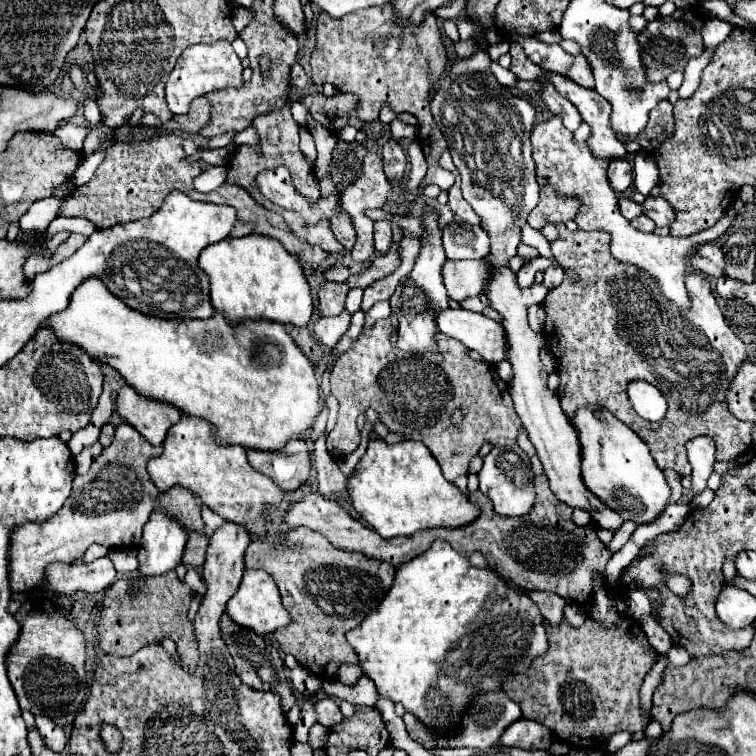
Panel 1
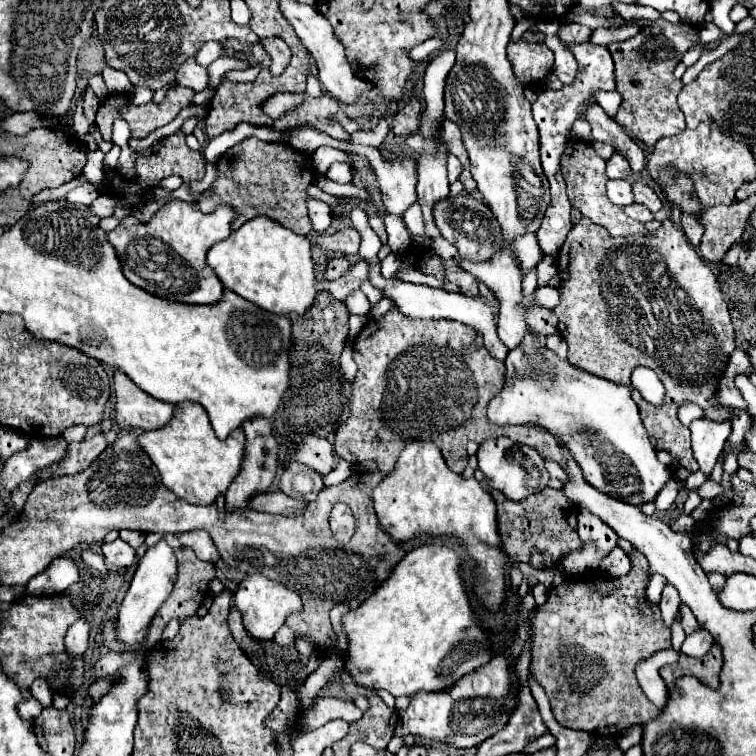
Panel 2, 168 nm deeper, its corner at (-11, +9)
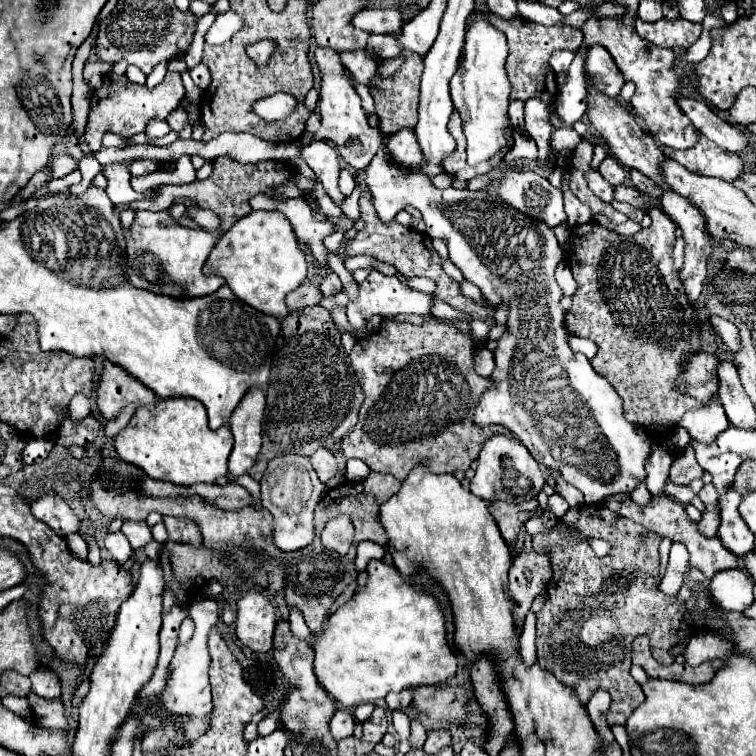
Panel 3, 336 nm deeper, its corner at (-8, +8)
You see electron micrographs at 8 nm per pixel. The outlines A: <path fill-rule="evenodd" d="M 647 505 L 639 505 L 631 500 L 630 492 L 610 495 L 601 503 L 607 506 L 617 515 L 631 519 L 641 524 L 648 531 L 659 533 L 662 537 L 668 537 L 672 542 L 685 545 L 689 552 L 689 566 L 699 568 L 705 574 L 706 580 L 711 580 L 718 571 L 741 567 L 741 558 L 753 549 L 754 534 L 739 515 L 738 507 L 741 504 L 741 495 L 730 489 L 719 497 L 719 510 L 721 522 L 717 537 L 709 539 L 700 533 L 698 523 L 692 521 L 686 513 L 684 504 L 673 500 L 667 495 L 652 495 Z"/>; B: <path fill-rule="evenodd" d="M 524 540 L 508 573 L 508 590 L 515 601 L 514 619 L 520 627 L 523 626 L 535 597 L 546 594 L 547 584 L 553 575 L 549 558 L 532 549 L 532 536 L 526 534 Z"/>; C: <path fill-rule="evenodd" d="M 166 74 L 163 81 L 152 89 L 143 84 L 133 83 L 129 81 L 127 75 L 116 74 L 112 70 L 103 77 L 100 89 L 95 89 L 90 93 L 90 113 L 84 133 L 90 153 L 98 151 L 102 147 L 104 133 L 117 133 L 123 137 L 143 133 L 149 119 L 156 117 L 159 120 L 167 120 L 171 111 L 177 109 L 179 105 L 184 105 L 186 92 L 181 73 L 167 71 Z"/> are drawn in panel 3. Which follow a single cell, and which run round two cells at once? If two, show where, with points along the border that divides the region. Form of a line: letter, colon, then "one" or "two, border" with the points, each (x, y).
A: two, border (717, 536), (718, 540), (740, 559)
B: one
C: one

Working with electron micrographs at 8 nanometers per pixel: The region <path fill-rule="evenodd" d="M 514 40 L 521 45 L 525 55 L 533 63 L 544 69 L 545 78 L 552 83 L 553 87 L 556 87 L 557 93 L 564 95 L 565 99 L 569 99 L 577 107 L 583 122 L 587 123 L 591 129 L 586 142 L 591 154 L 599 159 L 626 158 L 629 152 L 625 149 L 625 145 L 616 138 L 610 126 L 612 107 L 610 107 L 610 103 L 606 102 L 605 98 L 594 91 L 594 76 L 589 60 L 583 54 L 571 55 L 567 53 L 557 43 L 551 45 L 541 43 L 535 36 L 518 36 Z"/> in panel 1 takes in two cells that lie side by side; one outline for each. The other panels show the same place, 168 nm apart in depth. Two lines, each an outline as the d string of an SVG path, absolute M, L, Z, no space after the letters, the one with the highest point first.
M518 36L514 40L521 45L525 55L544 69L545 73L558 73L578 83L581 87L594 89L593 71L589 60L583 54L571 55L564 51L561 45L541 43L535 36Z
M546 72L545 78L556 87L557 93L569 99L591 129L587 138L591 154L599 159L626 158L629 153L625 145L620 142L610 126L612 107L605 98L596 93L594 89L586 89L568 77L558 73Z

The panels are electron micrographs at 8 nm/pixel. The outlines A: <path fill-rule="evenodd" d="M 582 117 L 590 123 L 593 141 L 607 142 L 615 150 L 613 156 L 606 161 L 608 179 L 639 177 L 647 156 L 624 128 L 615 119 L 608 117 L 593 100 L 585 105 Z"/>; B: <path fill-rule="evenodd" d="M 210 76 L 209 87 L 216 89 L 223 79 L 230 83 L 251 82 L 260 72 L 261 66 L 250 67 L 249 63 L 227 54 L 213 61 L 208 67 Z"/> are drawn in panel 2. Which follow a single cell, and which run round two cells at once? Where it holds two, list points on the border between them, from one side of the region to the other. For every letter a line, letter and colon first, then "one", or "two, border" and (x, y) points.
A: two, border (615, 152), (617, 151), (628, 163), (634, 175)
B: two, border (249, 68), (245, 70), (230, 69), (223, 75), (223, 78)

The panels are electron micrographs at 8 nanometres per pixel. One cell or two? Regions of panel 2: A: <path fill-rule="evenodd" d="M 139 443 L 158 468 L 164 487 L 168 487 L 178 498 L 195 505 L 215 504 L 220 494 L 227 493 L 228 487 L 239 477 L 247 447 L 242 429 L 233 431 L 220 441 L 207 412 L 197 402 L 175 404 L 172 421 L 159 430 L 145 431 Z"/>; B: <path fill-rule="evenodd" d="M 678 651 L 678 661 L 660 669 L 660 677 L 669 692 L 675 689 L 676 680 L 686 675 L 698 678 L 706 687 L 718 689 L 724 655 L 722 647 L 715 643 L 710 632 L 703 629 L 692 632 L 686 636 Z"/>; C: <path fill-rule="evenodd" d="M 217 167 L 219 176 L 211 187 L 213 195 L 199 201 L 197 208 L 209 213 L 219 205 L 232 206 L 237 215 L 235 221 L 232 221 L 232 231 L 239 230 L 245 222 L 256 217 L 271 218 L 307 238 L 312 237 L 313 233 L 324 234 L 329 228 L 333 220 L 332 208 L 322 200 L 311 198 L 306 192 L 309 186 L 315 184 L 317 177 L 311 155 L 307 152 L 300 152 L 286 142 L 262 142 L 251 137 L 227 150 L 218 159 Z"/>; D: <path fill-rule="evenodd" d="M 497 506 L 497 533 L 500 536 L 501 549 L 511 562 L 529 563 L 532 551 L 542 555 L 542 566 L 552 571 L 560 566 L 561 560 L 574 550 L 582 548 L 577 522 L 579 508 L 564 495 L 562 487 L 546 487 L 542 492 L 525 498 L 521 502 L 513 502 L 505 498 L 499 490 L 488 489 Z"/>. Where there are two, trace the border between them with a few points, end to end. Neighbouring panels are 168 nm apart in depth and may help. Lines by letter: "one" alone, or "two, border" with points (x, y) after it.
A: one
B: two, border (714, 642), (707, 652), (699, 657), (693, 657), (683, 652), (680, 653)
C: two, border (310, 197), (307, 200), (307, 214), (311, 220), (313, 232)
D: one

